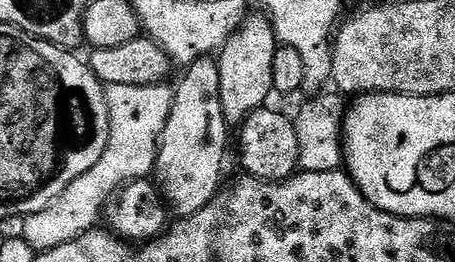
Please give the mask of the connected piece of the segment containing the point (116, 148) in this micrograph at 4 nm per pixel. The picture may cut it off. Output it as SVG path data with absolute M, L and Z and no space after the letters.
M167 84L147 85L146 87L118 87L117 85L107 86L108 110L110 111L110 139L106 143L104 159L96 164L95 169L86 171L62 195L58 195L56 201L52 201L42 211L34 215L23 218L23 232L28 235L32 233L64 233L60 235L79 235L88 233L91 229L97 228L101 224L100 216L105 216L110 202L119 194L124 186L132 181L139 181L147 178L156 168L156 156L160 149L160 141L166 127L167 120L170 119L172 107L173 90L167 89Z

